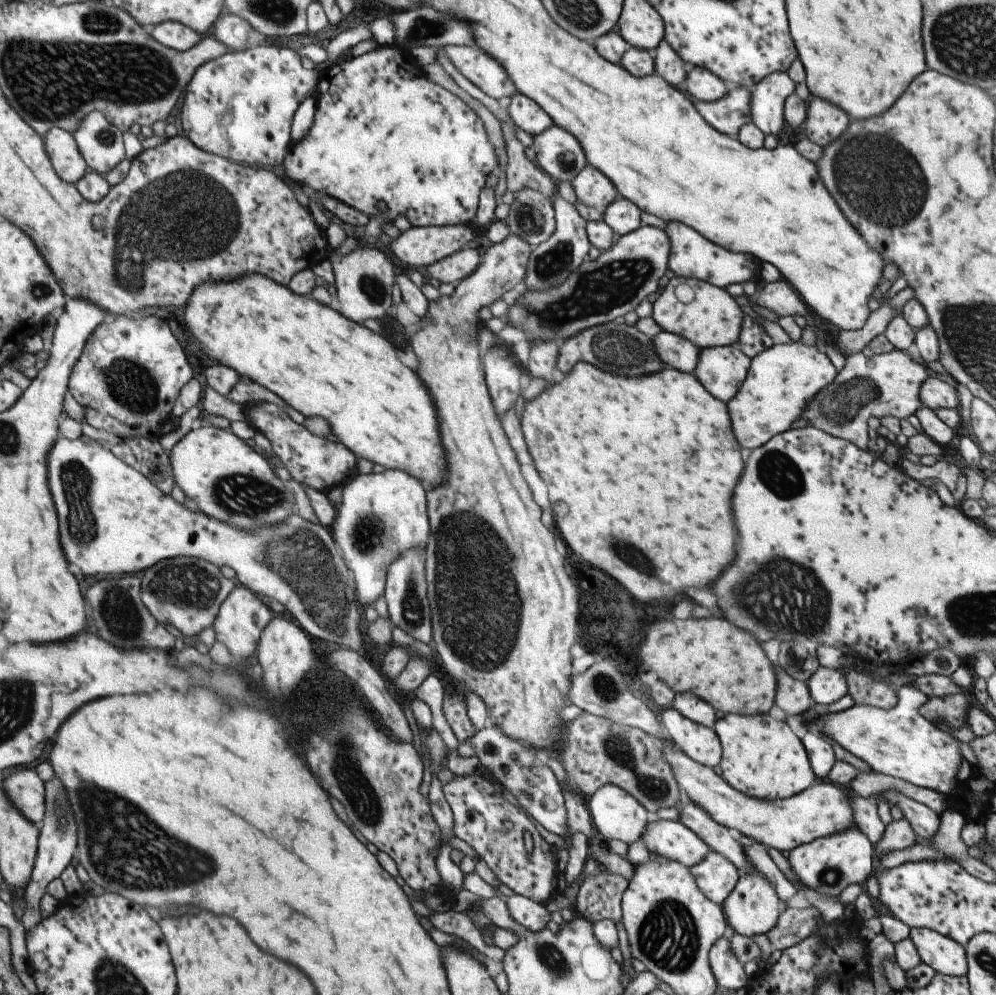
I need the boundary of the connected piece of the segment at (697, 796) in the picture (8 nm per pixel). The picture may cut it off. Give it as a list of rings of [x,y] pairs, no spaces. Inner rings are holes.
[[[670,739],[662,743],[659,740],[656,742],[660,748],[659,754],[670,766],[676,784],[687,794],[693,804],[701,807],[701,810],[704,810],[719,826],[735,828],[743,836],[753,838],[755,843],[761,843],[766,848],[789,852],[816,838],[841,833],[855,827],[852,810],[848,803],[847,788],[823,782],[823,784],[811,785],[789,798],[758,799],[731,788],[715,774],[711,767],[692,761]]]

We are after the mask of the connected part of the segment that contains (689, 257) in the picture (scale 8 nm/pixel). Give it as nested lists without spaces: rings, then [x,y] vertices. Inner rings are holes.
[[[669,222],[667,226],[664,224],[663,227],[670,240],[668,268],[675,276],[694,278],[722,289],[725,289],[729,284],[741,284],[750,280],[751,276],[753,276],[753,268],[751,268],[751,258],[749,256],[745,256],[745,254],[733,254],[729,250],[723,250],[721,246],[711,244],[701,234],[697,234],[695,230],[687,228],[683,224]]]

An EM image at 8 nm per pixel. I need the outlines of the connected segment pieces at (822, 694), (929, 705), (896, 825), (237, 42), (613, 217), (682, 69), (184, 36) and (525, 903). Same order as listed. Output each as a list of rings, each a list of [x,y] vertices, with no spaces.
[[[818,666],[806,680],[813,704],[831,704],[847,693],[843,672]]]
[[[963,693],[948,694],[944,697],[930,698],[918,708],[918,713],[929,722],[933,718],[945,720],[951,728],[963,727],[966,724],[966,710],[969,704]]]
[[[903,818],[886,824],[882,837],[874,844],[874,851],[872,852],[873,872],[879,868],[878,860],[880,855],[909,847],[915,842],[915,838],[915,833]]]
[[[225,11],[217,15],[212,25],[213,36],[234,51],[245,49],[249,31],[253,30],[246,20]]]
[[[618,196],[602,210],[602,221],[620,237],[640,226],[640,212],[630,200]]]
[[[663,39],[652,51],[652,55],[655,74],[661,76],[671,86],[683,90],[687,64],[677,56],[677,53]]]
[[[173,21],[153,25],[150,35],[159,44],[178,51],[191,48],[201,38],[200,34],[188,26]]]
[[[521,895],[509,897],[506,905],[513,920],[516,920],[527,930],[541,930],[550,918],[542,904],[537,904]]]

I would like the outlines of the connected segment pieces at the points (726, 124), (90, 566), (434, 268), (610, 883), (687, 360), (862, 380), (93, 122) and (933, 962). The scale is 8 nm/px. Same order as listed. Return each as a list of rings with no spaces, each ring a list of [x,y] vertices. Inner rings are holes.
[[[738,87],[727,91],[716,101],[697,101],[695,110],[699,116],[721,134],[737,134],[744,124],[751,123],[750,90]]]
[[[58,434],[56,440],[53,441],[51,448],[46,458],[46,479],[49,484],[49,492],[53,496],[53,504],[55,504],[55,512],[57,512],[57,518],[59,518],[59,538],[61,538],[61,550],[67,558],[67,562],[75,564],[77,568],[81,568],[81,572],[85,576],[103,576],[103,574],[133,574],[133,572],[141,572],[149,566],[153,566],[155,562],[165,560],[167,558],[179,557],[195,557],[203,558],[207,562],[217,566],[229,566],[233,572],[235,572],[235,581],[238,585],[247,587],[251,592],[258,594],[263,600],[277,600],[279,604],[285,606],[285,614],[287,614],[297,625],[303,629],[311,638],[317,638],[323,642],[332,642],[337,646],[351,649],[356,653],[367,659],[367,653],[365,648],[365,641],[361,631],[359,631],[359,604],[356,601],[355,588],[353,586],[353,576],[350,570],[346,567],[344,560],[342,559],[341,552],[337,548],[330,531],[327,527],[321,526],[319,523],[312,523],[301,518],[297,512],[292,512],[281,524],[275,525],[269,528],[269,530],[259,530],[259,532],[241,532],[241,530],[235,530],[227,524],[221,524],[217,520],[211,520],[203,514],[199,514],[199,511],[193,512],[186,510],[183,505],[174,502],[169,495],[162,494],[162,492],[152,483],[149,482],[145,475],[139,474],[135,467],[127,466],[124,462],[121,462],[115,455],[109,450],[109,447],[103,446],[97,441],[83,442],[79,437],[74,440],[68,440],[63,435]]]
[[[459,249],[449,256],[429,265],[426,270],[440,283],[456,284],[468,277],[480,263],[481,256],[475,249]]]
[[[599,866],[593,875],[592,878],[580,877],[574,900],[577,915],[592,923],[601,919],[616,923],[622,917],[620,900],[628,882],[619,875],[608,874]]]
[[[659,331],[650,337],[650,341],[663,366],[692,374],[700,351],[694,344],[665,331]]]
[[[899,349],[888,353],[865,357],[855,353],[845,357],[845,364],[833,380],[824,386],[809,402],[805,402],[800,418],[809,420],[811,426],[852,442],[857,448],[867,446],[867,418],[895,416],[907,418],[922,406],[918,392],[921,383],[928,377],[927,364],[913,361],[909,354]]]
[[[102,112],[87,113],[71,134],[88,170],[105,175],[124,158],[122,132]]]
[[[910,928],[908,936],[913,943],[921,962],[930,966],[935,973],[960,977],[966,974],[966,954],[964,947],[946,936],[937,934],[931,929]]]

